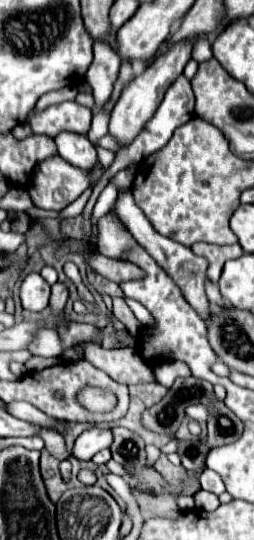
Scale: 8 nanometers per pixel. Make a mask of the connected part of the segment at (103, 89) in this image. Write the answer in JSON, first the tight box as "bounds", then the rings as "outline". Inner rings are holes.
{"bounds":[85,40,121,114],"outline":[[[95,40],[93,50],[95,50],[95,58],[85,74],[85,80],[93,90],[93,98],[95,98],[93,114],[97,114],[111,96],[113,82],[117,80],[121,60],[107,40]]]}

